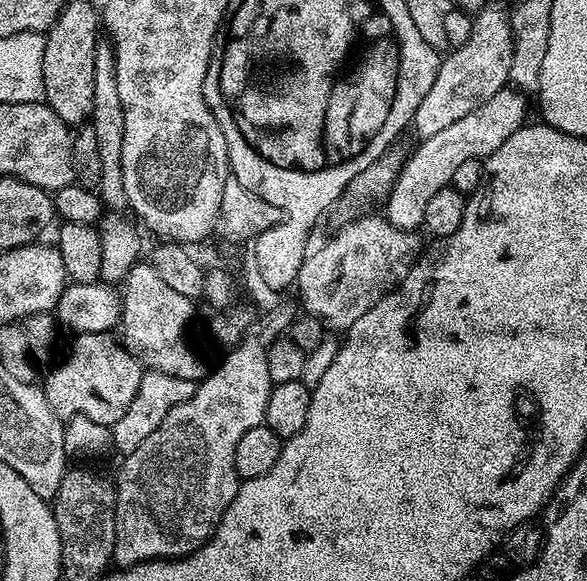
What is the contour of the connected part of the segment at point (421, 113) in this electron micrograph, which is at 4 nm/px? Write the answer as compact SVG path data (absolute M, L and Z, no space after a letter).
M485 6L472 16L470 39L461 48L451 49L448 57L439 61L434 86L419 97L416 113L411 113L410 124L416 127L417 137L438 134L445 126L458 122L470 110L478 110L486 98L494 98L498 90L509 83L510 58L512 57L512 21L507 11Z

